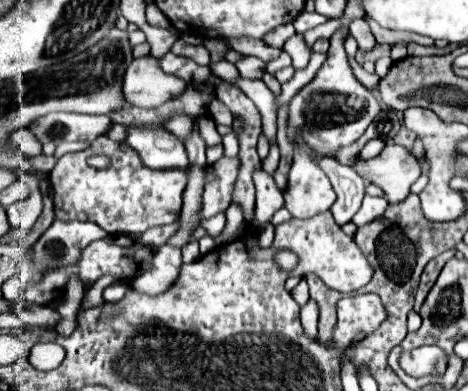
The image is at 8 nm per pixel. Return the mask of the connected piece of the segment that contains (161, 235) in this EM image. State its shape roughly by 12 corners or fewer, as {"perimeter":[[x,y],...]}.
{"perimeter":[[180,222],[172,226],[150,228],[140,242],[156,248],[174,236]]}

